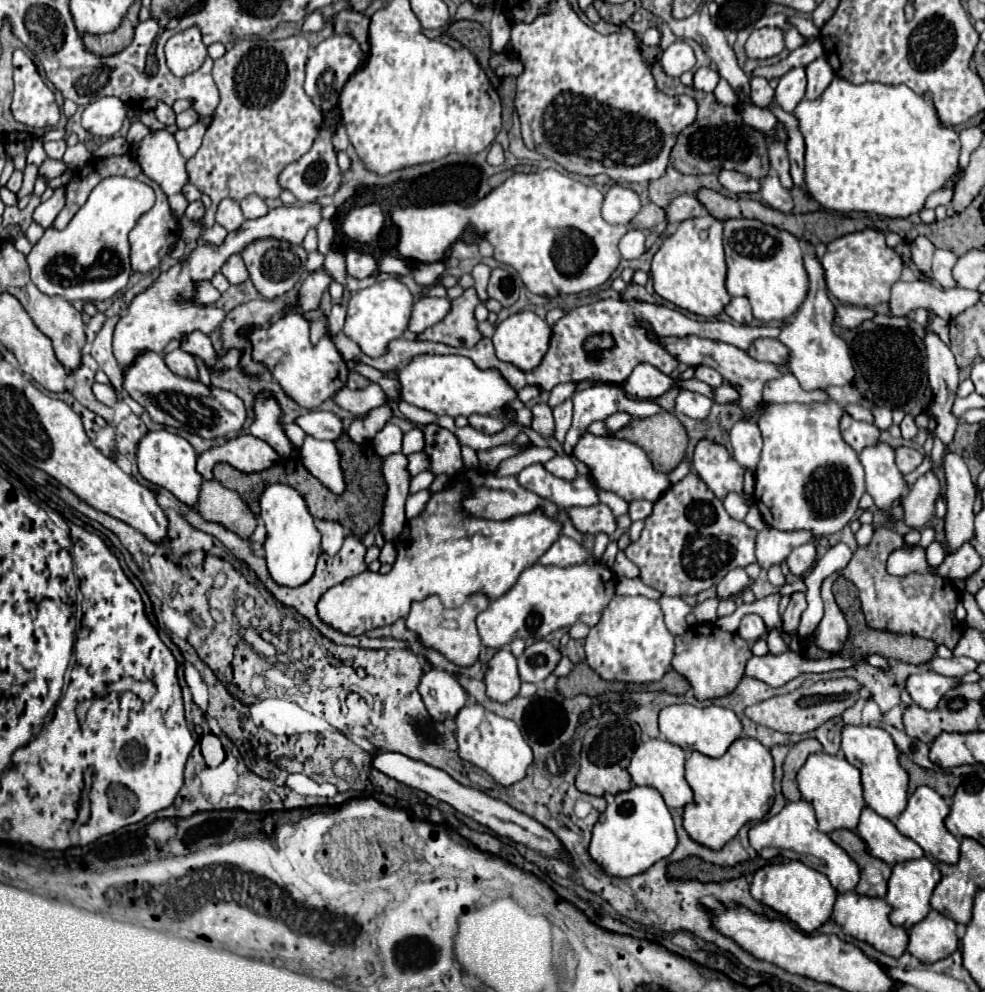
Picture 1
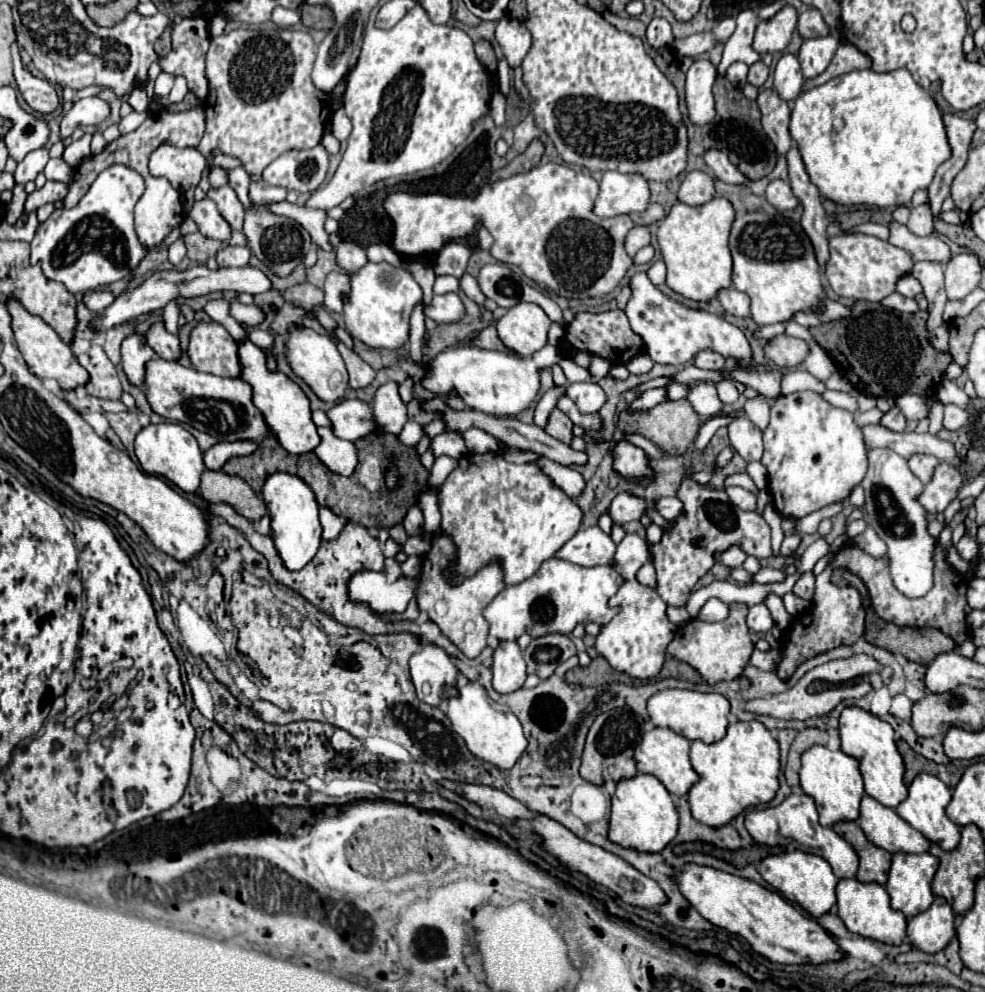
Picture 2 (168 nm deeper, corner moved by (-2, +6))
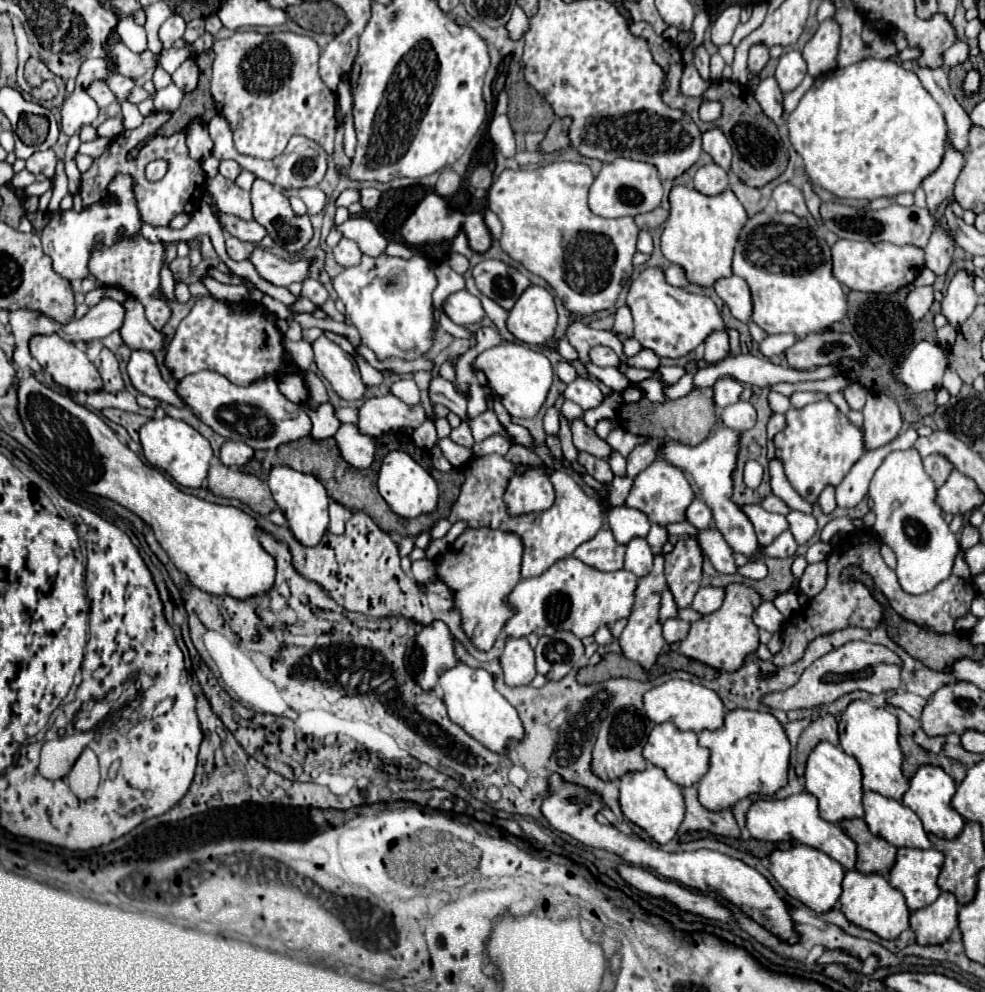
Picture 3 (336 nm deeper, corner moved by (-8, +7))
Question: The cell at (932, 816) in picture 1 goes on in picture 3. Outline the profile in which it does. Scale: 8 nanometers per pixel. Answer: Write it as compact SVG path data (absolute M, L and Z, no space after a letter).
M926 764L926 766L920 766L916 770L916 774L912 776L910 788L902 796L902 804L906 804L908 808L912 808L918 814L918 818L922 820L922 826L924 826L926 832L930 832L938 838L952 840L964 828L964 818L956 810L952 810L952 804L950 804L954 792L956 792L956 784L954 784L952 776L948 776L940 766Z

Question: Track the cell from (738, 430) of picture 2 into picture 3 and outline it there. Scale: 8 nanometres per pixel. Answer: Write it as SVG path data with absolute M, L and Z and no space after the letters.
M736 402L732 406L722 408L720 420L728 428L744 432L744 430L750 430L756 424L756 410L750 402Z

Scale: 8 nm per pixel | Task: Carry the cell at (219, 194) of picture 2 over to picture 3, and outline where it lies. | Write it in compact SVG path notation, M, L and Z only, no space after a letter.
M218 174L206 182L206 190L212 192L222 214L232 214L242 220L252 220L250 194L240 186L236 186L232 180Z

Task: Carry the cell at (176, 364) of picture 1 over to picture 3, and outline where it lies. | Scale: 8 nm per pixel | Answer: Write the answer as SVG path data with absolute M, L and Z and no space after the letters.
M128 298L122 306L126 310L124 322L120 326L120 336L124 344L130 350L148 350L148 352L160 350L164 344L164 334L152 328L152 324L144 316L140 302L134 298Z

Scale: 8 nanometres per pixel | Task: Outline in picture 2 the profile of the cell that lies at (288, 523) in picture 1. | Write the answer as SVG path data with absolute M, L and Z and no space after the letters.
M274 473L266 479L262 497L266 501L272 519L270 523L272 539L284 567L288 571L300 571L312 561L322 543L322 527L318 523L318 503L312 489L300 477L288 473Z

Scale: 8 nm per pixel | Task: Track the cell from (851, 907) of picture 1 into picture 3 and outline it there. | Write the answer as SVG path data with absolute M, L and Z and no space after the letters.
M848 870L844 876L844 882L842 882L840 904L842 904L844 916L850 922L878 934L880 938L894 940L904 930L908 930L910 910L904 902L904 896L900 894L900 890L892 888L882 874L860 874L858 870Z

